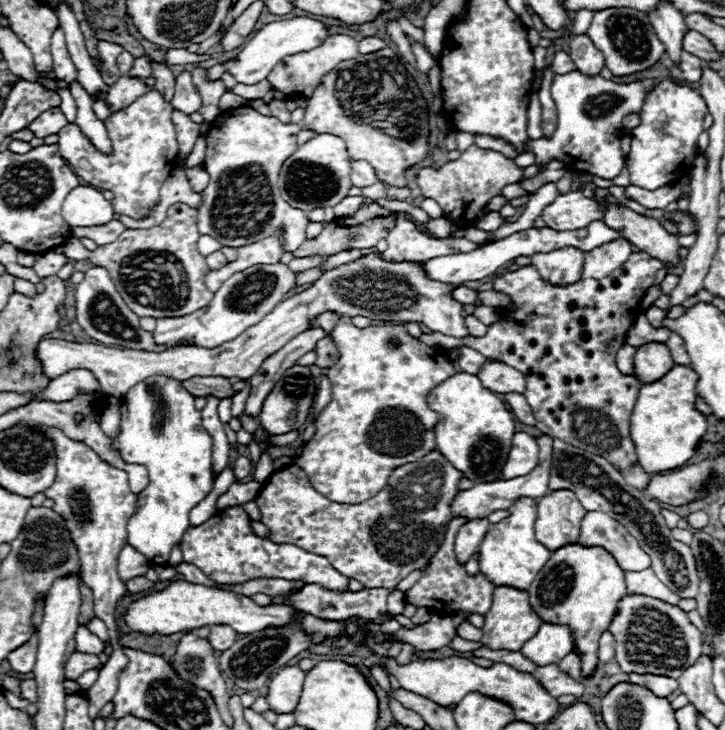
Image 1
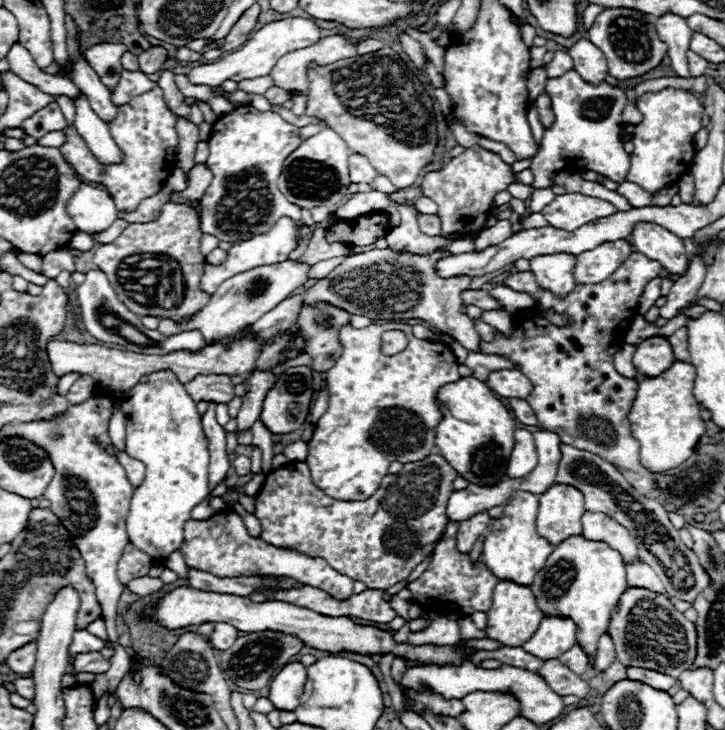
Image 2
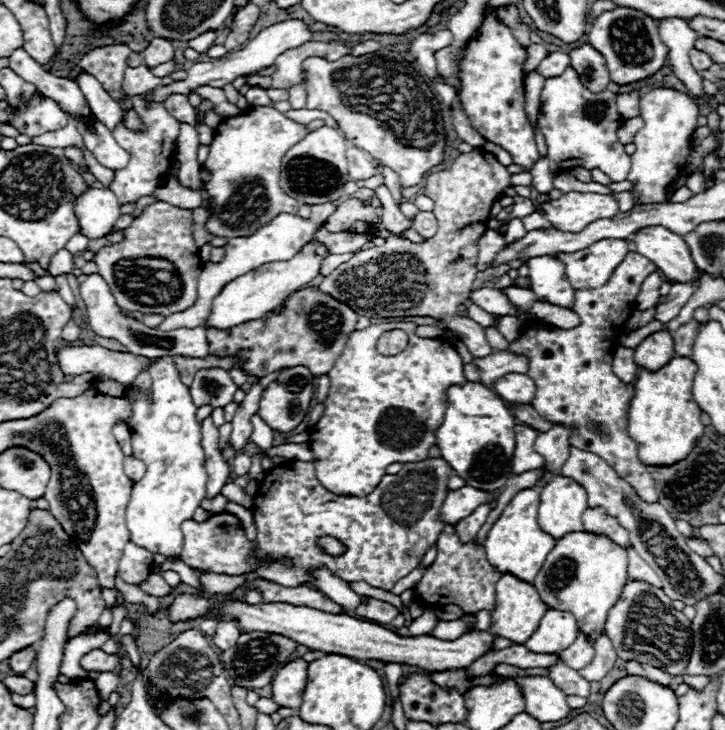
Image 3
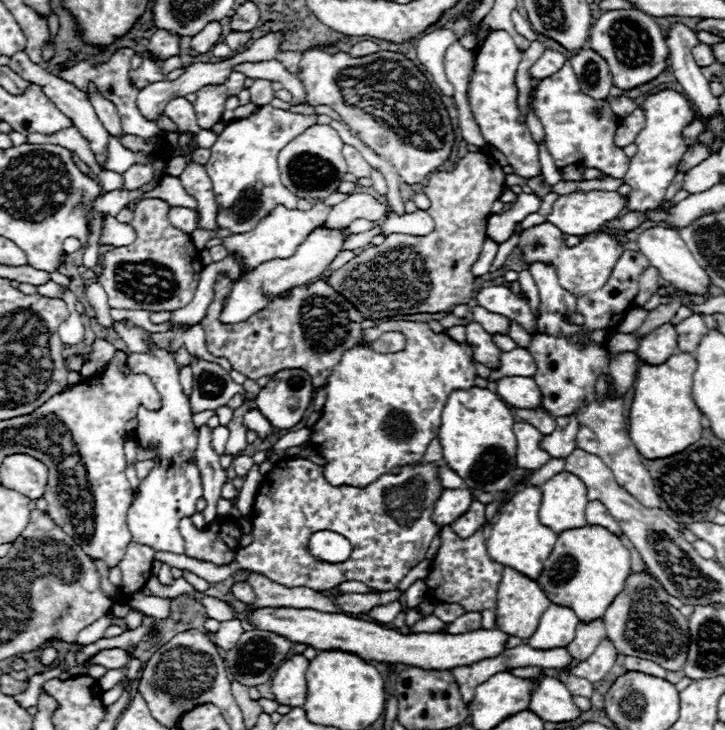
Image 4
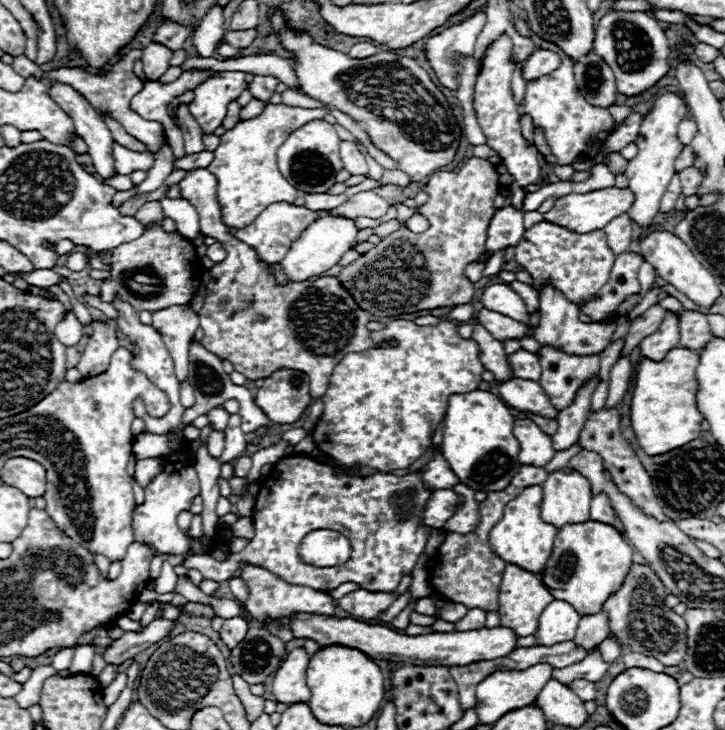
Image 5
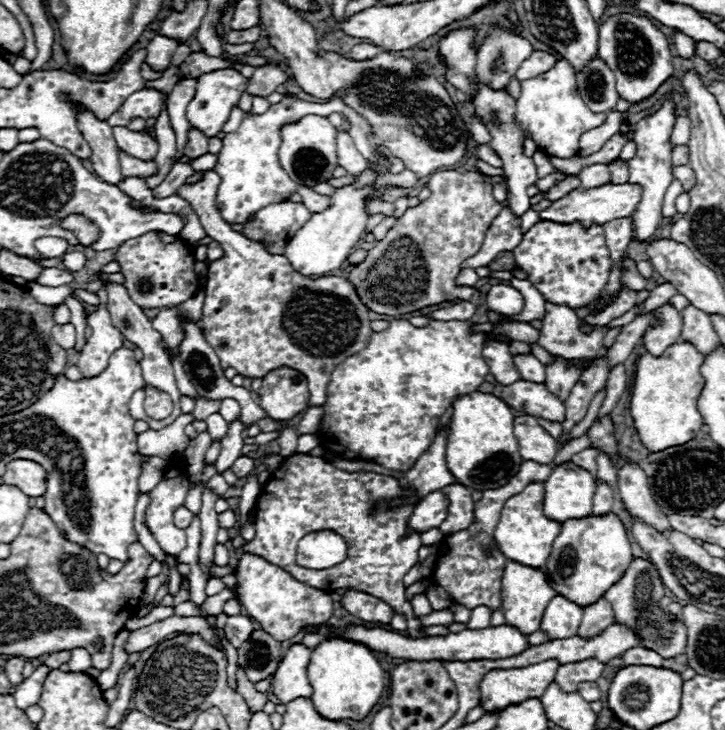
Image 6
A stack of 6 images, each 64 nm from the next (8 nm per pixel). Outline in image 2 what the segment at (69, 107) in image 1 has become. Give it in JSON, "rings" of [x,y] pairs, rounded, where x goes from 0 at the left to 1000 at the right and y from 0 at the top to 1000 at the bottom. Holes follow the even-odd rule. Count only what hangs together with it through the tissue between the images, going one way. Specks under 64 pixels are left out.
{"rings":[[[81,132],[77,136],[86,155],[88,156],[94,171],[99,171],[103,160],[103,142],[92,132]]]}

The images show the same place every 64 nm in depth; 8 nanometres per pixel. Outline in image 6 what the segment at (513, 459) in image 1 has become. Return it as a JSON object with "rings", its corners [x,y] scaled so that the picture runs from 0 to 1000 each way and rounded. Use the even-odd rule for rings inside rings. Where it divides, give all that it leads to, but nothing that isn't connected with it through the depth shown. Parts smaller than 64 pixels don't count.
{"rings":[[[720,567],[709,573],[709,595],[717,608],[717,625],[734,633],[761,633],[770,619],[770,605],[745,581],[739,570]]]}

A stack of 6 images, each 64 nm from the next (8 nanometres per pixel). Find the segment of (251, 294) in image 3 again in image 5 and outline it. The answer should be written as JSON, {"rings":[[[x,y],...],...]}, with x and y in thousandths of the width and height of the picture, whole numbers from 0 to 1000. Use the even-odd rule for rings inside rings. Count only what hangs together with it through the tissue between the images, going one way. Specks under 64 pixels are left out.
{"rings":[[[447,293],[441,299],[436,299],[417,321],[414,326],[400,337],[397,348],[392,351],[392,356],[386,359],[389,367],[381,373],[381,381],[386,389],[392,389],[397,381],[400,384],[425,384],[430,378],[441,378],[444,373],[455,370],[458,364],[463,364],[469,359],[469,353],[488,340],[494,323],[494,312],[491,312],[491,299],[472,299],[472,296],[458,296],[458,293]]]}

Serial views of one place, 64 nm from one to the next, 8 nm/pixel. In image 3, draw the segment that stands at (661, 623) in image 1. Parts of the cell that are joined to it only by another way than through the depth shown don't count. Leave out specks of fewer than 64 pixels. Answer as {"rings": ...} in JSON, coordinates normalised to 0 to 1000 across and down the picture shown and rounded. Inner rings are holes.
{"rings":[[[863,797],[861,811],[839,838],[833,863],[855,901],[902,910],[921,923],[941,923],[954,893],[952,849],[938,836],[927,833],[927,822],[913,805],[902,805],[894,797]]]}

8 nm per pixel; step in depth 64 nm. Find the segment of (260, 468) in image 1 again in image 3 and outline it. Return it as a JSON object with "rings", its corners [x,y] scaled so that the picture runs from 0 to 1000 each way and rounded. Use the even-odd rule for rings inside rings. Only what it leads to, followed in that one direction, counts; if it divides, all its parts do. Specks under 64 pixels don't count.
{"rings":[[[356,567],[348,570],[348,586],[350,586],[350,597],[345,603],[350,608],[356,608],[361,614],[361,619],[367,619],[375,611],[375,595],[378,595],[378,589]]]}

